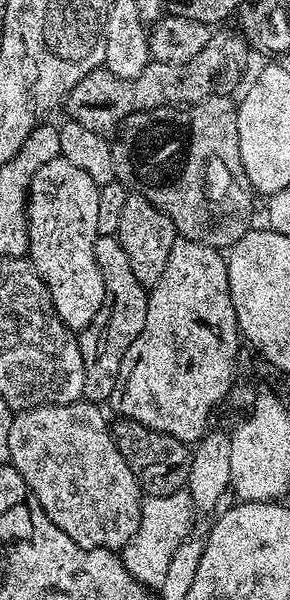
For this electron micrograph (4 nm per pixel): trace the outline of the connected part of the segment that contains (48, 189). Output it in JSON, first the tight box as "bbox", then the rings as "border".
{"bbox":[27,156,103,332],"border":[[[62,156],[51,160],[48,164],[43,164],[35,172],[35,176],[31,176],[31,184],[29,185],[29,201],[27,203],[27,213],[29,216],[29,253],[27,255],[30,262],[33,263],[35,272],[45,283],[45,290],[49,293],[49,303],[53,306],[53,313],[56,314],[57,319],[65,325],[68,330],[74,332],[88,331],[93,323],[97,320],[97,313],[103,304],[103,276],[99,276],[99,264],[95,264],[95,240],[99,233],[97,225],[101,222],[101,194],[97,191],[96,179],[92,176],[85,178],[86,174],[80,174],[80,171],[73,171],[67,164],[67,156]]]}

